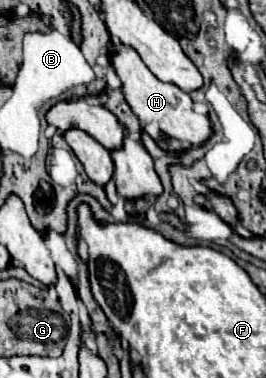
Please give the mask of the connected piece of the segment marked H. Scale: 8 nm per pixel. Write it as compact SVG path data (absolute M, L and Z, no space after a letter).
M111 44L109 46L109 60L115 70L115 74L121 80L121 90L125 96L125 102L133 110L133 114L143 122L143 124L153 124L161 132L165 132L169 138L175 138L183 144L189 146L199 146L211 136L209 128L209 118L203 114L195 114L191 108L191 98L187 92L177 88L175 84L161 82L139 58L135 48L125 46L125 44Z

